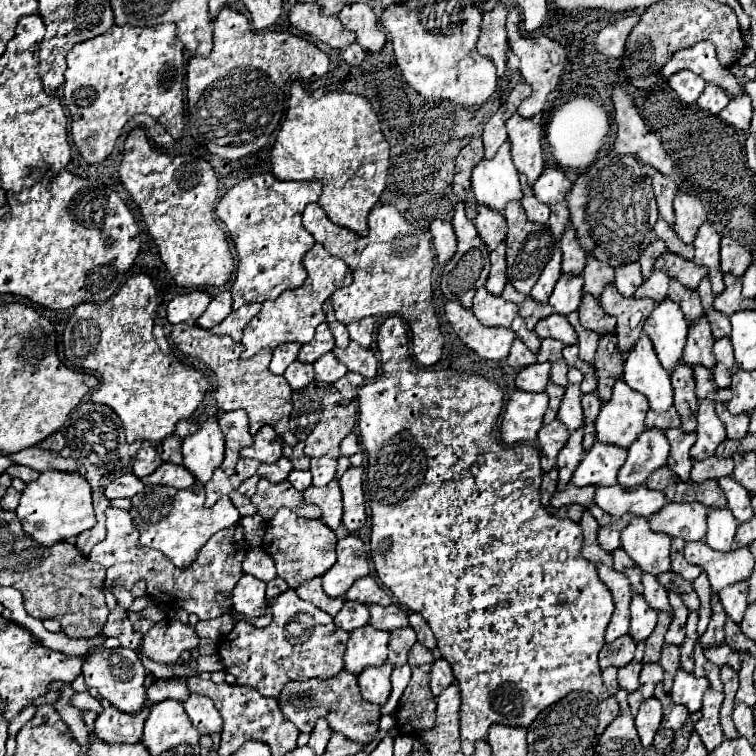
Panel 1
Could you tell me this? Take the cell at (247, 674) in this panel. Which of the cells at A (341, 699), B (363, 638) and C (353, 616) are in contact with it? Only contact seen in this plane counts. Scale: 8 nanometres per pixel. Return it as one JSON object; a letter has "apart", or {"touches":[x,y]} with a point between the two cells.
{"A":{"touches":[307,680]},"B":{"touches":[343,655]},"C":{"touches":[338,626]}}

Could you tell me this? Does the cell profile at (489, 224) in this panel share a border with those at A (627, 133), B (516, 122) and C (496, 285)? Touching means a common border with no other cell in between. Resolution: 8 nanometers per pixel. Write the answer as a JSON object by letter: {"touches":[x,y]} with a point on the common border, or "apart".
{"A":"apart","B":"apart","C":{"touches":[497,246]}}

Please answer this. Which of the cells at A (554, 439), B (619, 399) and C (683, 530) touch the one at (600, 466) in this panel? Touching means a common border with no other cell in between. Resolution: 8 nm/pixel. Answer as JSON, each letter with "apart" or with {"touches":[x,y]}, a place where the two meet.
{"A":"apart","B":{"touches":[611,445]},"C":"apart"}

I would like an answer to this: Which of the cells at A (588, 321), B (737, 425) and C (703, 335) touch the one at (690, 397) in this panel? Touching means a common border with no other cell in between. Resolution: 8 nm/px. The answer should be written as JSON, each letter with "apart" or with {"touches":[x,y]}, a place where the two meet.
{"A":"apart","B":"apart","C":{"touches":[686,365]}}

